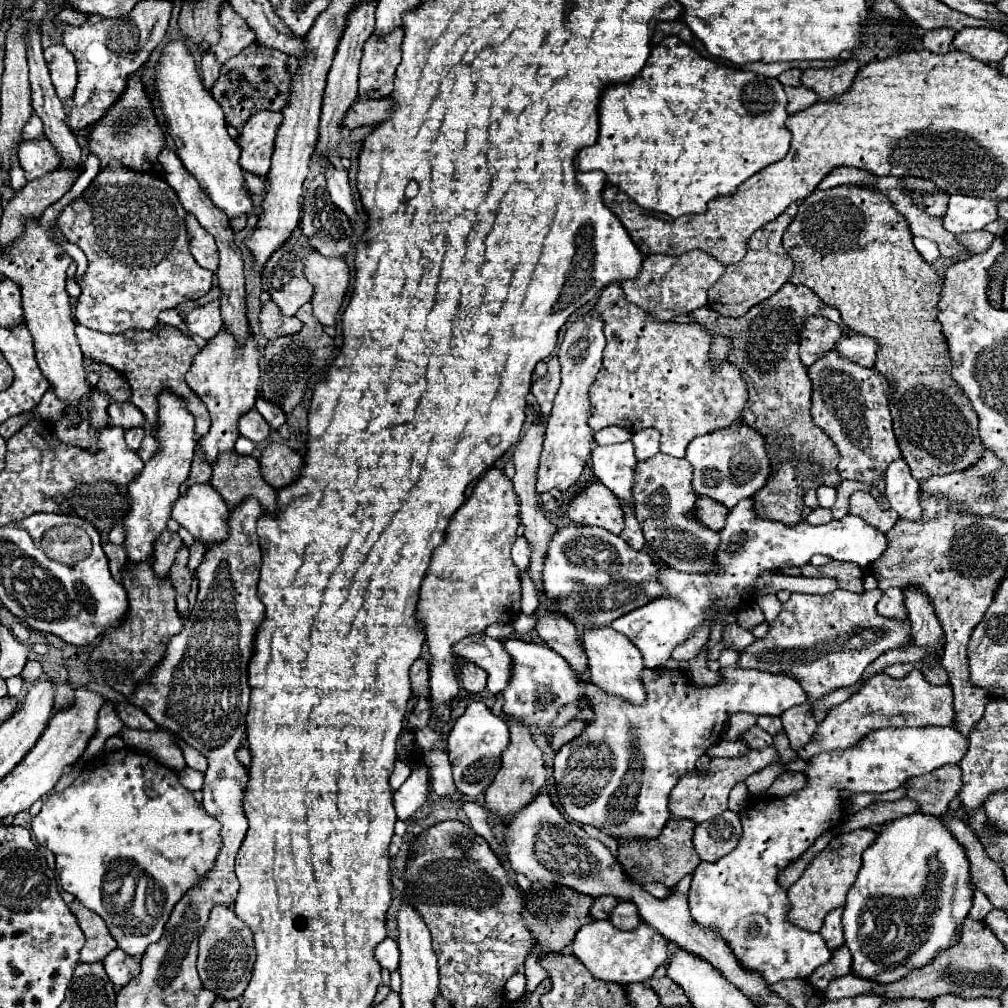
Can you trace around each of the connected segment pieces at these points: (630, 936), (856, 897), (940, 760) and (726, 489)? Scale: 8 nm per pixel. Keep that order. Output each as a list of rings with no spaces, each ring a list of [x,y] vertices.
[[[593,921],[577,931],[573,939],[573,953],[597,979],[627,985],[651,979],[655,969],[667,961],[669,941],[665,941],[647,923],[641,923],[635,931],[621,931],[611,921]]]
[[[913,813],[885,823],[875,843],[863,851],[863,865],[843,907],[845,945],[853,955],[851,973],[891,983],[955,945],[961,921],[971,909],[969,879],[965,851],[939,819]]]
[[[923,727],[923,729],[877,729],[865,739],[861,739],[855,747],[845,751],[827,751],[821,755],[815,755],[809,761],[809,769],[805,771],[809,785],[807,789],[793,793],[785,799],[755,799],[743,813],[743,837],[739,845],[725,857],[721,857],[715,863],[701,861],[695,869],[695,875],[691,879],[689,889],[689,909],[691,917],[703,925],[713,927],[717,933],[731,945],[737,959],[753,971],[759,971],[769,985],[779,983],[783,979],[795,979],[799,973],[813,973],[817,967],[825,965],[831,959],[831,951],[827,949],[823,937],[819,933],[809,933],[787,919],[783,915],[789,909],[789,901],[785,895],[785,889],[777,885],[775,877],[781,869],[785,869],[791,861],[795,861],[801,853],[805,853],[813,841],[827,829],[835,827],[845,811],[839,797],[841,789],[849,789],[851,793],[885,793],[891,789],[901,787],[909,777],[931,773],[933,769],[939,769],[943,765],[959,765],[961,759],[967,755],[969,739],[961,735],[953,727]]]
[[[733,425],[731,429],[727,431],[719,431],[721,435],[725,433],[727,437],[711,437],[711,439],[693,439],[687,447],[687,453],[685,453],[685,459],[693,463],[695,471],[693,471],[693,491],[697,495],[707,495],[711,499],[715,499],[717,503],[725,505],[727,509],[735,507],[739,501],[743,499],[749,499],[753,497],[767,481],[769,477],[769,459],[767,459],[767,453],[765,453],[765,439],[763,435],[755,433],[753,427],[747,427],[747,425]]]

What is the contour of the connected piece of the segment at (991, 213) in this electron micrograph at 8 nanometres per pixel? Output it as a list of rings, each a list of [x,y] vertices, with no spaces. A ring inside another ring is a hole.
[[[951,195],[947,213],[943,217],[943,225],[951,233],[979,231],[987,223],[991,223],[999,217],[997,215],[999,205],[1001,205],[1001,201],[993,201],[993,199]]]

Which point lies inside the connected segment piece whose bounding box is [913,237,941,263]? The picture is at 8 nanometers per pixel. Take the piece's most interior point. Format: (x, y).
(928, 249)

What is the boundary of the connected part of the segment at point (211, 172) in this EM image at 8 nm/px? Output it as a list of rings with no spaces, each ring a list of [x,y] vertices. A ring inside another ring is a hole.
[[[173,41],[163,49],[155,77],[157,91],[163,101],[163,113],[167,117],[167,131],[177,145],[177,155],[181,157],[185,169],[197,179],[215,207],[229,215],[229,219],[249,215],[253,211],[253,199],[249,195],[243,169],[239,167],[241,147],[229,137],[223,109],[211,93],[205,91],[195,61],[183,41]]]

